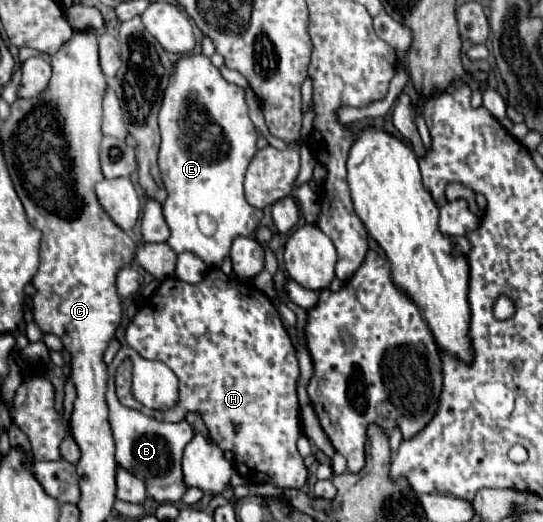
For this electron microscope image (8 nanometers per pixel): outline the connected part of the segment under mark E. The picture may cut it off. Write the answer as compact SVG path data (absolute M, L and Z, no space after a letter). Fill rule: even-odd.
M184 54L174 66L174 76L166 86L166 96L158 114L162 146L158 154L158 166L162 172L168 198L162 204L164 218L168 218L170 238L168 246L176 252L194 252L208 266L220 266L230 252L230 244L238 236L252 236L262 220L262 210L250 206L244 196L244 176L250 160L256 154L258 130L248 116L248 106L244 100L244 90L236 84L224 80L220 70L204 54ZM198 214L208 214L216 222L216 232L206 236L198 228Z

